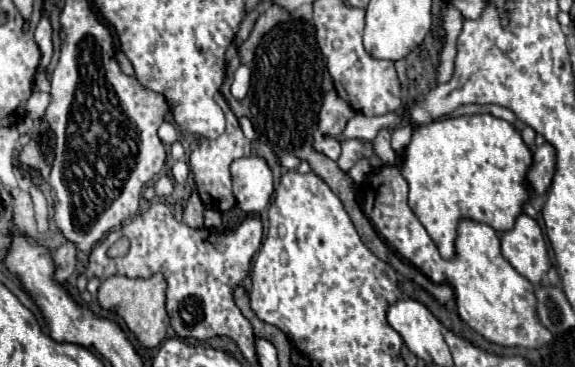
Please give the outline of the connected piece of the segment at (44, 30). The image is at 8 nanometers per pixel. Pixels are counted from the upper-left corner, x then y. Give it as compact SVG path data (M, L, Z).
M41 17L39 25L35 29L35 43L39 45L39 51L41 51L41 61L39 61L39 73L41 73L41 71L45 71L45 67L51 61L51 55L53 55L51 25L49 25L49 19L45 19L45 17Z

